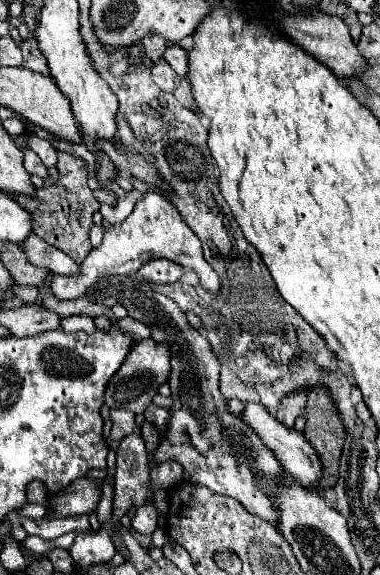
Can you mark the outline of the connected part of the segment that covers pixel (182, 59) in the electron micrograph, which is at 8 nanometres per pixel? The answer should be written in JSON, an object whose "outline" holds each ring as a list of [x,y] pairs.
{"outline":[[[168,44],[164,58],[174,68],[176,74],[180,74],[182,78],[188,78],[188,56],[180,44]]]}

